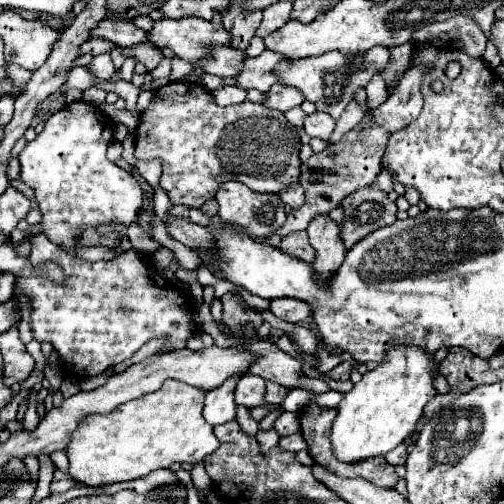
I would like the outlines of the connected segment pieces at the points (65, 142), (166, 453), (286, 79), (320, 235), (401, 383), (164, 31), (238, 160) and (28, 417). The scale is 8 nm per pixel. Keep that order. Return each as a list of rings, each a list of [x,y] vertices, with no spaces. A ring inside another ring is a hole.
[[[74,101],[66,105],[62,111],[54,113],[46,119],[44,131],[30,141],[22,153],[18,155],[20,161],[20,179],[36,191],[36,199],[42,211],[42,225],[44,235],[66,249],[74,249],[78,239],[84,235],[88,227],[100,225],[132,225],[138,217],[140,205],[143,204],[144,193],[140,183],[128,171],[120,169],[106,157],[108,143],[112,141],[112,127],[114,123],[102,113],[96,105],[86,101]]]
[[[168,379],[156,393],[142,395],[116,407],[108,415],[82,419],[66,447],[68,475],[82,485],[102,487],[144,477],[156,469],[196,463],[218,449],[218,439],[202,417],[204,391]]]
[[[374,47],[366,51],[364,55],[346,57],[338,51],[324,53],[320,57],[308,57],[308,59],[284,59],[280,65],[276,65],[276,77],[280,85],[296,87],[304,99],[312,101],[318,111],[324,111],[332,115],[332,119],[338,121],[344,107],[354,99],[354,93],[358,87],[366,87],[366,83],[372,79],[372,75],[382,73],[390,59],[390,53],[386,47]]]
[[[318,215],[306,229],[310,237],[310,245],[316,251],[316,259],[312,261],[312,273],[316,283],[322,287],[330,283],[332,273],[344,263],[346,247],[340,239],[340,225],[330,221],[326,215]]]
[[[392,347],[378,369],[364,373],[352,391],[344,393],[342,401],[336,405],[336,419],[330,431],[332,453],[336,459],[342,463],[358,463],[386,455],[410,437],[422,417],[426,401],[438,393],[434,387],[436,373],[436,361],[420,347]]]
[[[162,17],[154,21],[154,27],[148,31],[150,43],[160,49],[170,49],[176,57],[198,63],[208,55],[208,47],[214,43],[228,45],[230,33],[224,31],[222,23],[204,21],[200,17],[168,19]]]
[[[168,83],[160,87],[152,99],[152,103],[142,111],[140,123],[136,127],[134,139],[134,157],[136,159],[154,159],[160,157],[164,163],[164,171],[160,177],[160,187],[168,193],[172,205],[186,207],[202,207],[208,199],[214,197],[218,185],[224,181],[240,181],[252,191],[260,193],[276,193],[286,189],[300,179],[300,135],[298,129],[288,123],[282,111],[272,111],[264,105],[244,101],[240,105],[218,107],[210,91],[200,87],[198,83]]]
[[[32,389],[32,391],[28,391],[28,397],[30,397],[30,407],[28,407],[28,411],[26,411],[26,415],[24,415],[24,431],[34,431],[36,427],[38,427],[38,423],[40,423],[40,417],[38,417],[38,413],[36,413],[36,391]]]

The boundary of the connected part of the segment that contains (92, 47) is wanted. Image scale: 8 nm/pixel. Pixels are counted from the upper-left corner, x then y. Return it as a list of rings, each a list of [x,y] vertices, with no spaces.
[[[90,37],[88,41],[84,41],[78,49],[78,57],[82,55],[100,55],[100,53],[110,53],[116,45],[112,45],[110,41],[106,39],[100,39],[100,37]]]

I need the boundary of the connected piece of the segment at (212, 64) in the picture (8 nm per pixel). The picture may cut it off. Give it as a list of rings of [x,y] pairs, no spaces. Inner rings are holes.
[[[216,47],[216,55],[212,55],[208,63],[204,63],[202,71],[218,77],[238,77],[244,57],[244,51],[236,51],[232,47]]]

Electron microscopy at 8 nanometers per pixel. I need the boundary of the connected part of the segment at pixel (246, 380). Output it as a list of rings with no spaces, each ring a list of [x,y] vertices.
[[[246,375],[246,377],[240,377],[238,383],[236,383],[236,391],[234,391],[234,399],[236,403],[240,405],[246,405],[248,409],[252,407],[258,407],[258,405],[264,405],[264,379],[258,377],[258,375]]]

